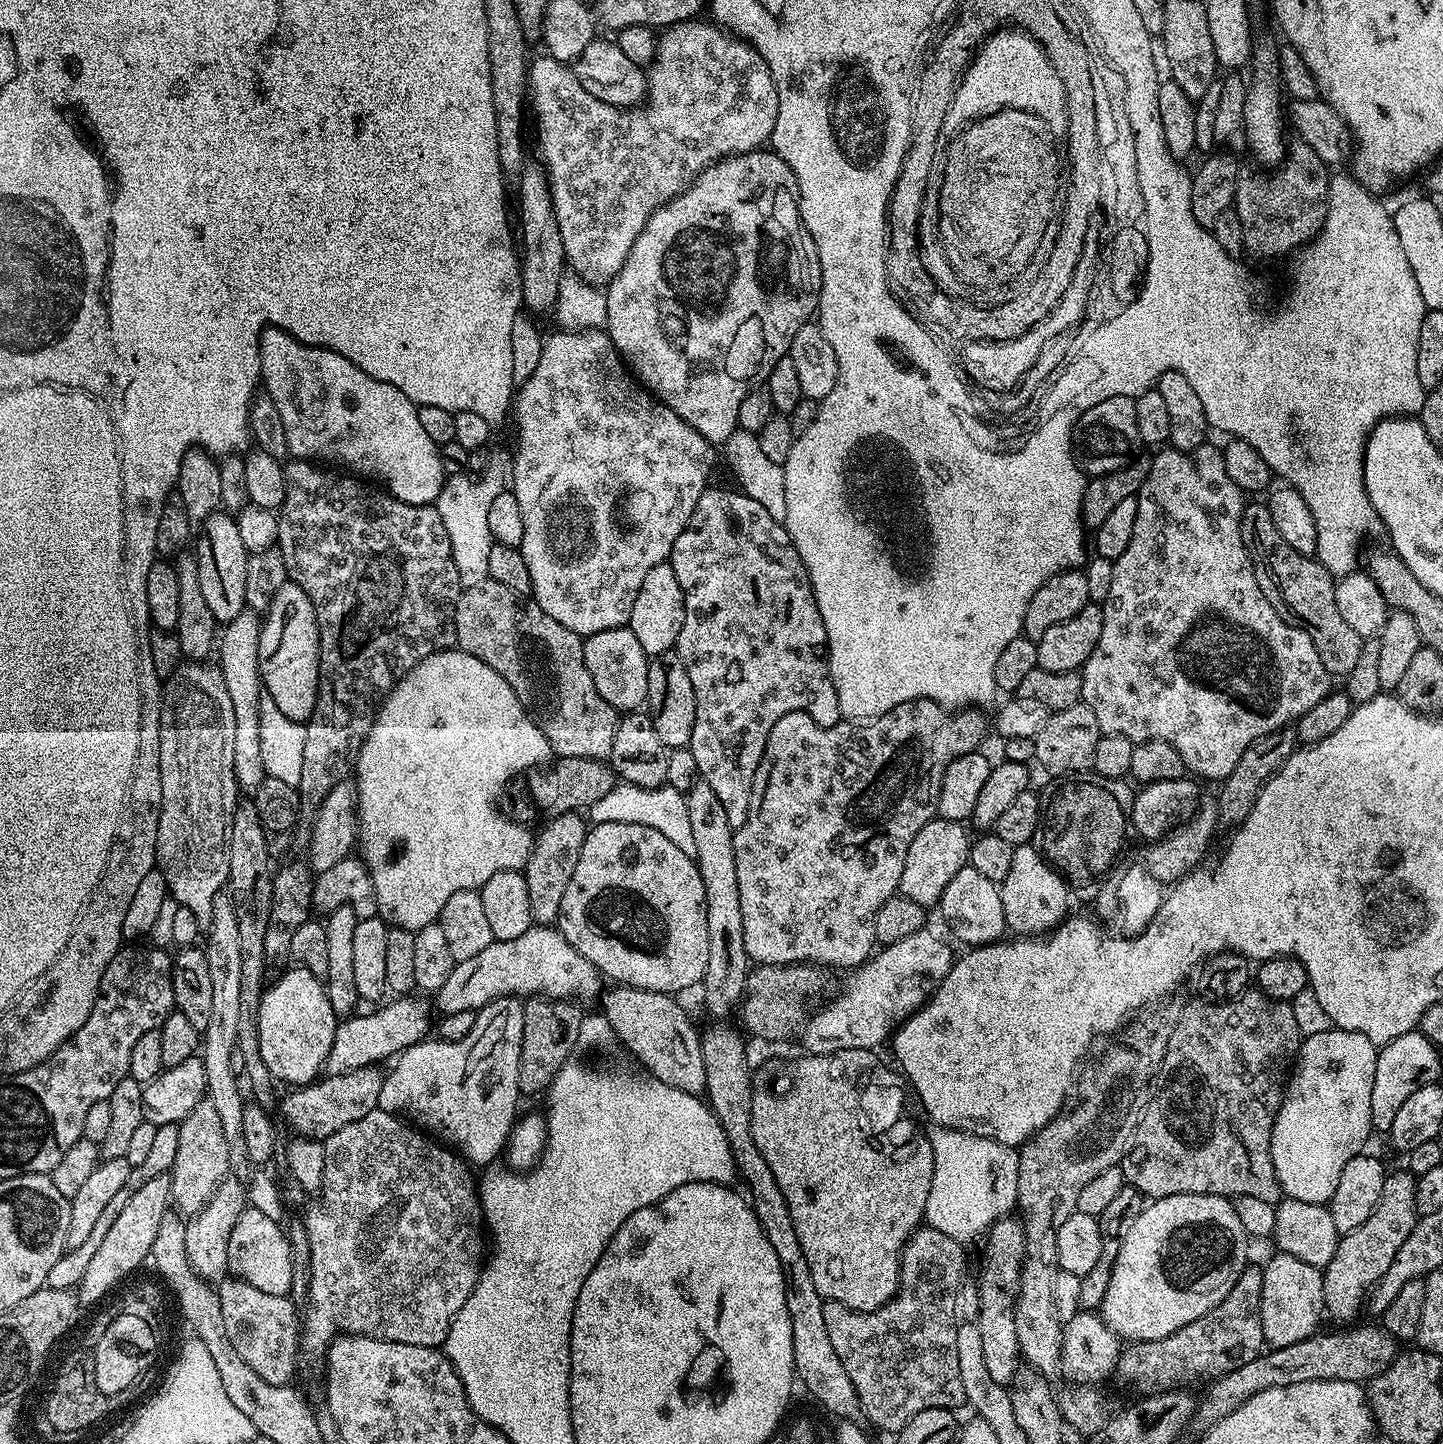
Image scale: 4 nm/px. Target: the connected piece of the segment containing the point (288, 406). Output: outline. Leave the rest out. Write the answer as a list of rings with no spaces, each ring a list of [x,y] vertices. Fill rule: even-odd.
[[[275,326],[265,328],[260,336],[260,378],[263,391],[268,392],[274,406],[278,406],[282,426],[286,426],[288,451],[293,457],[313,462],[333,460],[336,466],[349,464],[353,473],[377,476],[379,483],[402,502],[435,505],[446,479],[440,449],[427,436],[422,422],[418,422],[417,401],[406,398],[399,383],[382,382],[372,372],[354,366],[350,358],[342,358],[342,354],[329,348],[304,344]]]

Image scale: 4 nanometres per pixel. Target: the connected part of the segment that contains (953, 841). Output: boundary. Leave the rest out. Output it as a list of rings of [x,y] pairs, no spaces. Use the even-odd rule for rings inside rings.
[[[939,818],[926,822],[922,830],[918,830],[914,842],[910,842],[910,850],[906,850],[906,866],[902,866],[899,895],[918,902],[925,910],[939,905],[946,886],[950,886],[950,878],[958,874],[970,860],[970,835],[963,823],[958,820],[941,820]]]

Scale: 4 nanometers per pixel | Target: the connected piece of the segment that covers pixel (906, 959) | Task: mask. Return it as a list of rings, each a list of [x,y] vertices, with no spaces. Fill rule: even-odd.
[[[931,930],[915,932],[902,938],[902,942],[883,945],[849,975],[852,977],[837,1000],[817,1012],[815,1009],[807,1017],[802,1028],[803,1051],[821,1056],[843,1048],[879,1049],[879,1044],[893,1035],[896,1016],[903,1017],[923,1008],[934,991],[933,982],[943,980],[953,963],[951,946]]]

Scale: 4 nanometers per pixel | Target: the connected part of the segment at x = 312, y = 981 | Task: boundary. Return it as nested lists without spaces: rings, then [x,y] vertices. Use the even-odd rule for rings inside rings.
[[[299,966],[284,971],[288,970],[263,990],[257,1016],[258,1043],[262,1061],[273,1078],[285,1080],[288,1086],[303,1086],[321,1075],[334,1042],[338,1017],[330,1006],[330,998],[326,998],[321,977]]]

